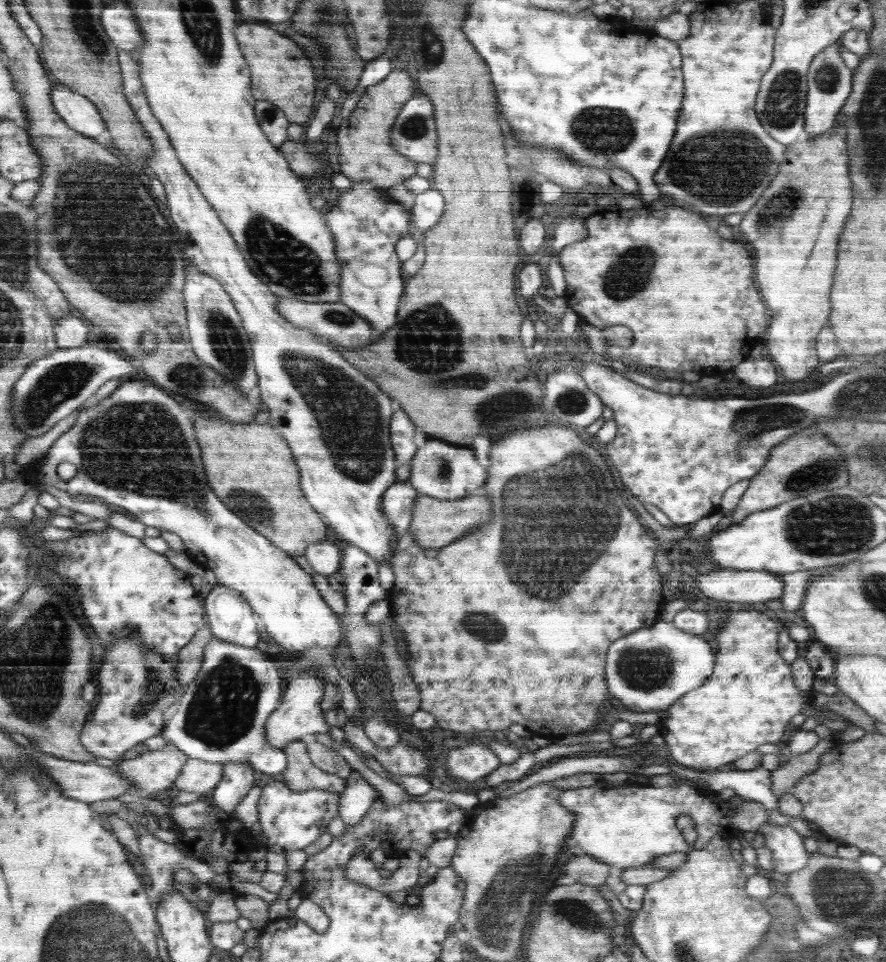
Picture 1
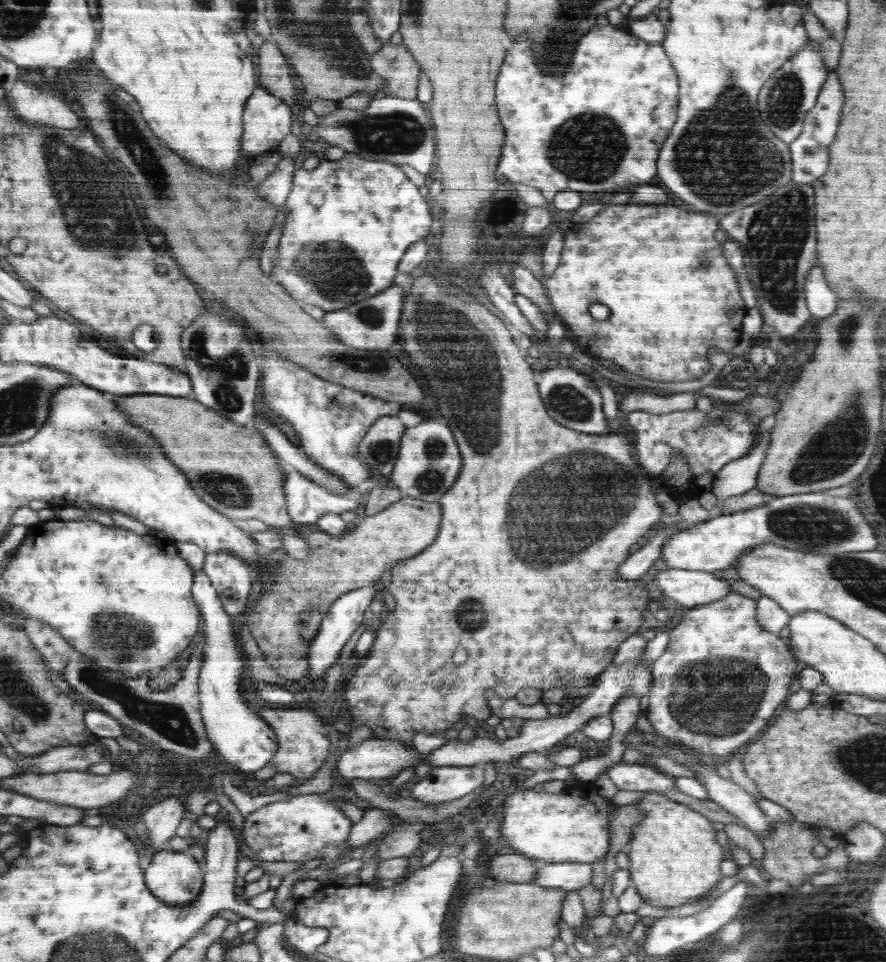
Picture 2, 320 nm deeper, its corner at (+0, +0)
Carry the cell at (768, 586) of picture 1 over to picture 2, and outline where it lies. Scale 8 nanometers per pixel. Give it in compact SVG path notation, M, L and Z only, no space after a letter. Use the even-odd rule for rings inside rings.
M668 569L658 571L650 582L667 600L676 600L688 608L718 602L731 591L727 580L706 571Z

